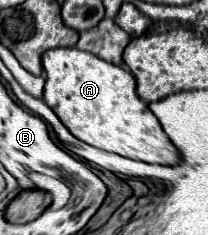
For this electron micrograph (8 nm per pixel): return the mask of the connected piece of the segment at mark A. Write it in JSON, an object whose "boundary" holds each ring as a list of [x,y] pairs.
{"boundary":[[[76,47],[46,51],[42,55],[42,67],[46,75],[42,99],[74,137],[128,159],[158,165],[180,163],[180,151],[168,139],[148,105],[136,95],[136,79],[130,71]]]}

